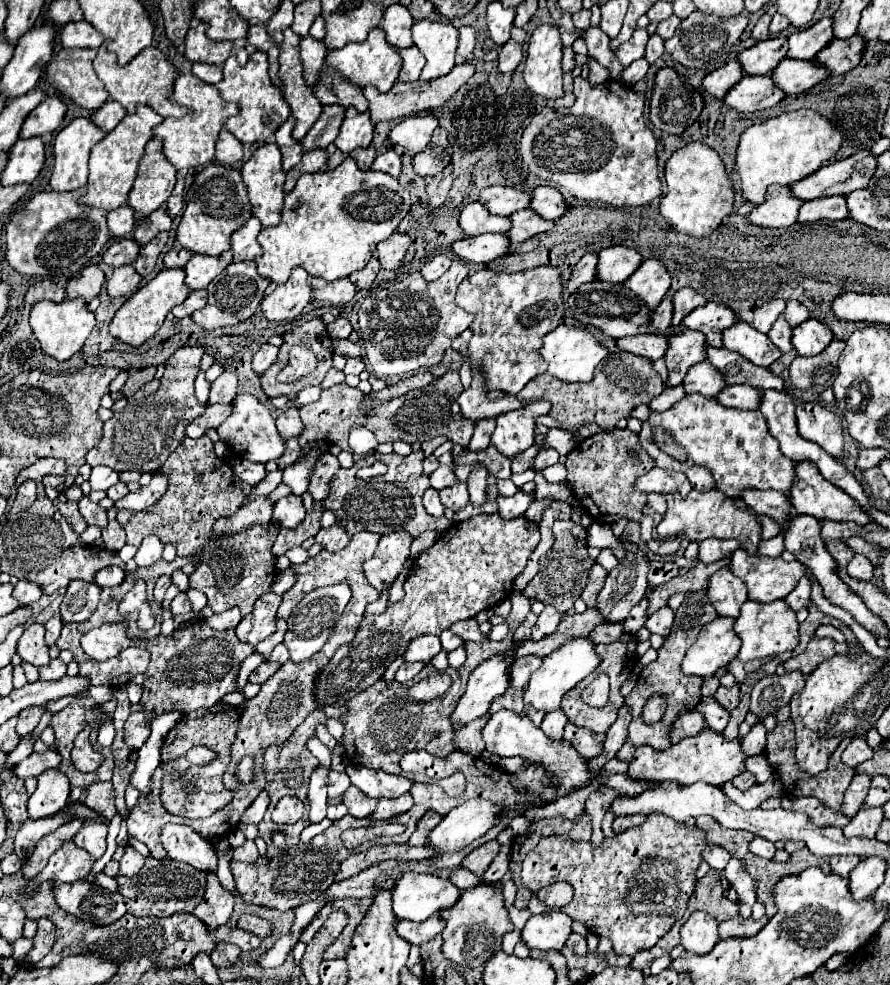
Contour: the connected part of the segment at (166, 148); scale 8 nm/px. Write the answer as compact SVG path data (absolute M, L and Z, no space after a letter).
M179 74L171 88L171 100L189 108L191 114L183 118L165 118L161 126L157 124L153 128L153 138L161 140L161 154L177 168L193 168L193 166L205 166L213 162L215 154L215 140L219 130L223 128L223 108L225 100L221 98L219 90L211 84L205 84L203 80L195 78L193 74Z

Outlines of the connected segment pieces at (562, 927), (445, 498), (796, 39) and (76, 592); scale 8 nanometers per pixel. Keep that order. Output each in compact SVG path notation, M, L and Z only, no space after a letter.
M559 910L537 914L527 920L521 932L521 940L529 948L561 950L571 934L571 924L573 920Z
M459 482L455 486L449 486L449 488L443 488L441 492L441 502L445 508L451 508L451 510L461 510L467 506L469 502L469 494L467 494L467 484L465 482Z
M823 18L807 30L799 30L789 36L789 52L787 58L793 60L813 60L821 48L825 48L833 40L831 30L833 20Z
M73 580L67 586L67 592L61 602L61 618L63 622L83 622L87 620L99 604L99 592L95 582Z

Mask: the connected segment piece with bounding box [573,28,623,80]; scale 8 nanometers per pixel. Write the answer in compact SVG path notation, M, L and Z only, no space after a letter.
M587 28L587 30L573 30L573 32L581 32L585 44L587 44L589 56L593 56L599 64L603 64L611 72L611 78L617 80L623 66L619 64L613 50L609 48L609 44L611 44L609 36L605 36L605 32L601 28Z

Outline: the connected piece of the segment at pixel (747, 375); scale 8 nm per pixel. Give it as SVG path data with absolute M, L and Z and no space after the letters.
M707 346L705 354L707 354L707 360L723 374L727 384L749 384L761 390L769 390L769 388L783 390L785 388L785 382L779 376L771 374L767 368L751 364L737 352Z

